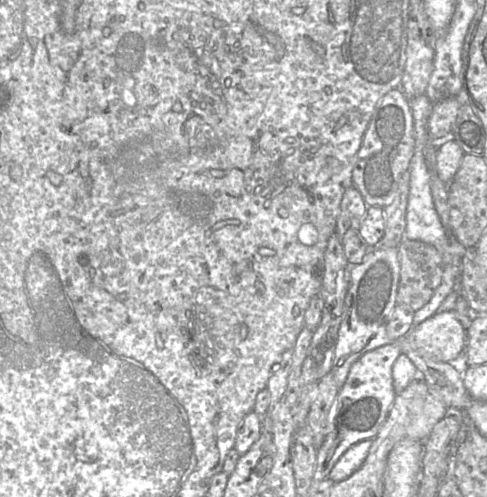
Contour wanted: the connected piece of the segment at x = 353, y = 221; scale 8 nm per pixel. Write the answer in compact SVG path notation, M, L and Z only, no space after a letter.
M355 186L344 192L335 232L342 238L348 231L359 231L368 205Z

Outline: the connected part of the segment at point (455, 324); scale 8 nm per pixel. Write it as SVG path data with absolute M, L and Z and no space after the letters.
M455 311L436 313L408 333L408 339L439 361L459 363L467 343L467 330Z

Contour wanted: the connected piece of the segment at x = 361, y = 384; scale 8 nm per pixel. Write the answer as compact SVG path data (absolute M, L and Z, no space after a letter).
M393 342L365 353L352 365L330 414L327 435L318 449L315 480L328 477L350 447L376 437L396 398L392 369L401 353L399 343Z

